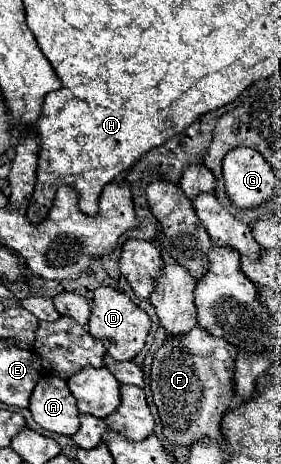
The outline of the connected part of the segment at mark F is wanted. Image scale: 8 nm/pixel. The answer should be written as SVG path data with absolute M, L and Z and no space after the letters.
M201 325L189 333L169 335L157 349L151 367L151 391L163 423L163 435L175 445L191 445L201 435L221 437L223 415L233 407L233 367L237 349L209 335Z

